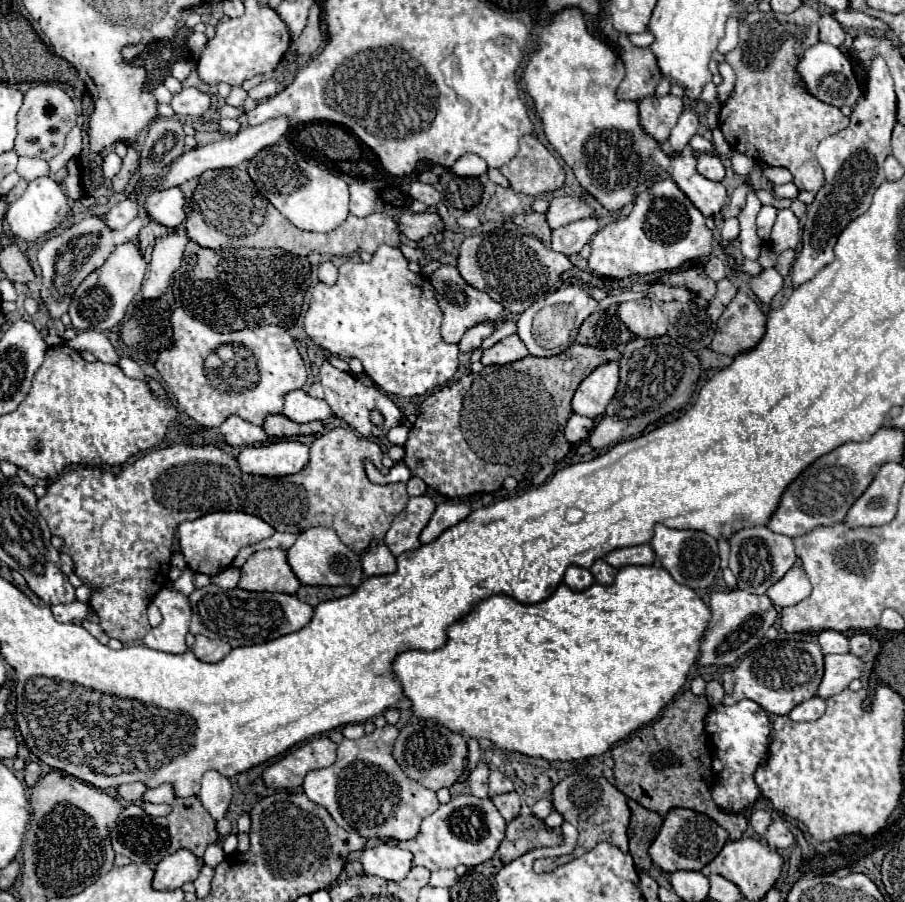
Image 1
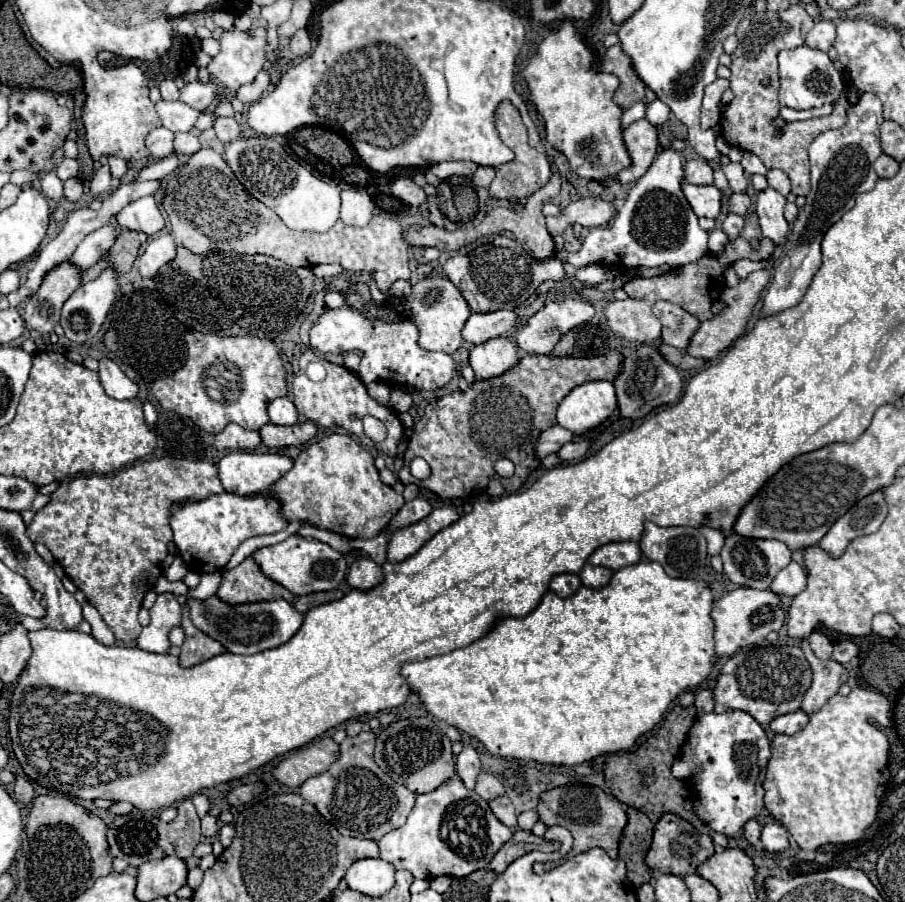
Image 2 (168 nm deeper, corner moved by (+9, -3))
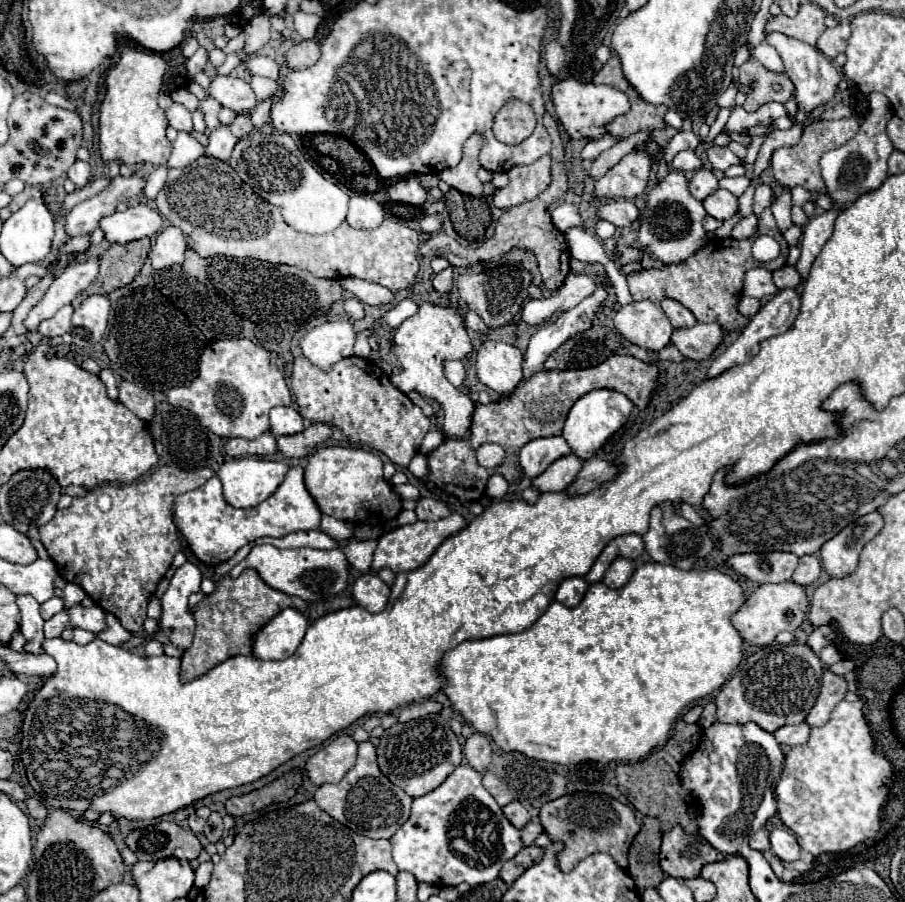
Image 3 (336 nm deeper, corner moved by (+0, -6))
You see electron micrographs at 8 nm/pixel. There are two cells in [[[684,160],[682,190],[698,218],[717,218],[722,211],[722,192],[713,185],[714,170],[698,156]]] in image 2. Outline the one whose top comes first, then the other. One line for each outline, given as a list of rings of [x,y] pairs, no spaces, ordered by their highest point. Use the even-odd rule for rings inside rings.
[[[693,156],[695,160],[684,160],[684,179],[692,185],[713,185],[714,170],[710,168],[707,161],[698,156]]]
[[[682,181],[682,190],[698,218],[717,218],[722,211],[722,192],[714,185],[692,185]]]

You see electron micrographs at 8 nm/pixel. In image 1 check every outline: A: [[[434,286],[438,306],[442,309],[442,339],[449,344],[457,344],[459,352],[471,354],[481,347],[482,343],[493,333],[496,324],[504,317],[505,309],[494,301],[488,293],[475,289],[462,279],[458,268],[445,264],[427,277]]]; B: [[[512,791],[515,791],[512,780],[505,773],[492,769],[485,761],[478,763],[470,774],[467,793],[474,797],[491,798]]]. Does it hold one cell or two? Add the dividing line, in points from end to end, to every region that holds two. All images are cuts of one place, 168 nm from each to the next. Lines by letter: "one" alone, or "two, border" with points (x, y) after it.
A: two, border (495, 324), (489, 321), (474, 324), (461, 336), (457, 344)
B: two, border (491, 768), (488, 771), (489, 797)

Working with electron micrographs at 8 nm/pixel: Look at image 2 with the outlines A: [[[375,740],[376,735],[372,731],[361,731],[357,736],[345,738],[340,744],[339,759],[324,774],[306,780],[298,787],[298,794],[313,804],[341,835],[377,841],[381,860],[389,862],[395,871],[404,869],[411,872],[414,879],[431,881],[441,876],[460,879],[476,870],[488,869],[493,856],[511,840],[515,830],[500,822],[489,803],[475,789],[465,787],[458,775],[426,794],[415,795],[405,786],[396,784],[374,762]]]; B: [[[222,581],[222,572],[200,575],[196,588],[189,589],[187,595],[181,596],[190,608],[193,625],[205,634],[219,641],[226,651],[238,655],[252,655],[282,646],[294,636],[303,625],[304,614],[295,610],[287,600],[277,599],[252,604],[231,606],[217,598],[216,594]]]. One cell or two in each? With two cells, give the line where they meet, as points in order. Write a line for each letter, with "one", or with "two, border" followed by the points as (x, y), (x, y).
A: two, border (416, 795), (414, 805), (406, 820), (401, 825), (385, 833), (377, 841)
B: two, border (215, 596), (211, 595), (204, 599), (189, 598), (187, 600)

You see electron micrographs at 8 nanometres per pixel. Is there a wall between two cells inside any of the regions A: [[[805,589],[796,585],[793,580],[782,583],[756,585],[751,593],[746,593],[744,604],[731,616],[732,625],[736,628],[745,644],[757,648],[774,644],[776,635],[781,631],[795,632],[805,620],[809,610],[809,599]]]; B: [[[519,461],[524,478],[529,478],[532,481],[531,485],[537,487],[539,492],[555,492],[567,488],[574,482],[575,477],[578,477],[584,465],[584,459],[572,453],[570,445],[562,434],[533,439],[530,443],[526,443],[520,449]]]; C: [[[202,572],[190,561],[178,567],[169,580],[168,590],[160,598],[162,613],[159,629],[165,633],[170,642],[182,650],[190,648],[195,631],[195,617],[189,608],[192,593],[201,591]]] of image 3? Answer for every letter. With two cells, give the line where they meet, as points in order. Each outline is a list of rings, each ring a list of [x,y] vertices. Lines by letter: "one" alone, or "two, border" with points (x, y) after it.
A: one
B: two, border (571, 453), (560, 456), (534, 478), (530, 479)
C: one

